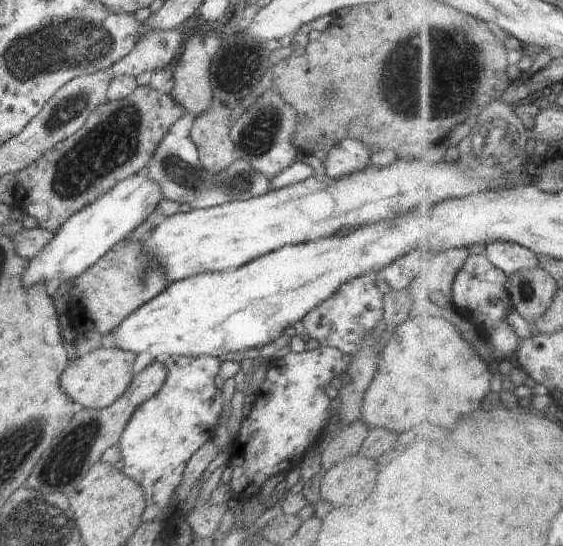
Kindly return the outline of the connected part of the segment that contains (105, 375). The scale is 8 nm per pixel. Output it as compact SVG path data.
M118 347L81 352L61 374L60 386L74 402L80 402L86 409L106 408L126 392L135 377L133 363L136 357L133 352Z

